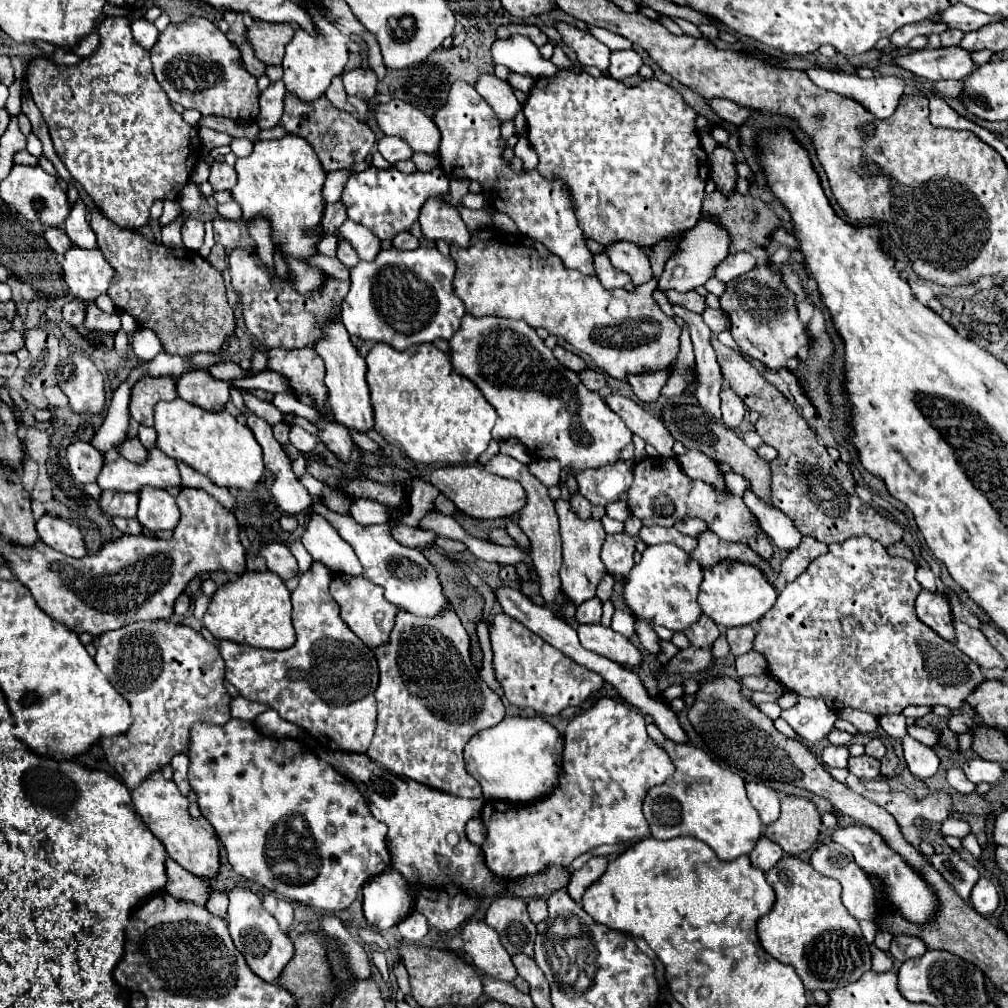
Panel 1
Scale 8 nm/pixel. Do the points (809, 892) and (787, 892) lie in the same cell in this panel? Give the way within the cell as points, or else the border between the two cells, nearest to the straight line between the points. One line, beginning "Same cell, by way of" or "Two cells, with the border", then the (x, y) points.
Same cell, by way of (806, 904)

